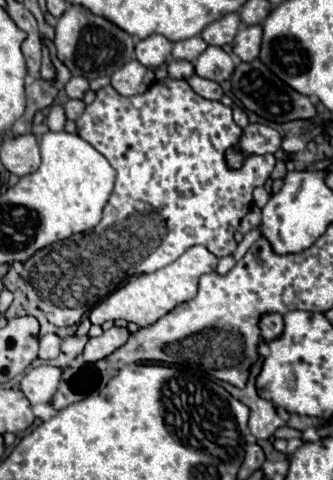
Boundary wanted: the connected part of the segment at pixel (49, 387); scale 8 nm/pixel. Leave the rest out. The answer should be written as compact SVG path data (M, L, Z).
M50 365L34 367L24 375L24 379L20 383L20 391L26 395L26 399L32 405L50 403L52 395L58 389L60 375L62 375L62 371L58 367L50 367Z

